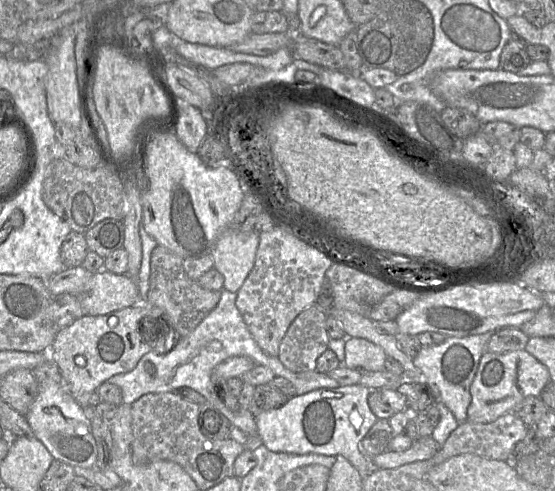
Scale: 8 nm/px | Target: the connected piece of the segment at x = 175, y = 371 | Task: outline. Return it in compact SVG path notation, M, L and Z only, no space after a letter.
M224 289L220 292L218 304L188 336L180 337L170 351L159 354L154 349L151 349L141 357L133 370L114 375L107 381L120 388L123 403L129 405L145 394L172 392L181 387L192 388L203 395L208 403L216 407L233 426L240 429L247 436L245 448L253 452L263 445L257 433L254 415L246 408L241 408L238 412L229 410L218 400L215 400L210 392L212 371L220 362L234 356L248 357L256 365L270 368L276 377L289 380L295 387L296 395L303 395L322 388L333 389L340 386L340 384L325 373L317 371L293 372L286 368L277 357L268 355L254 340L237 309L235 303L236 292Z

